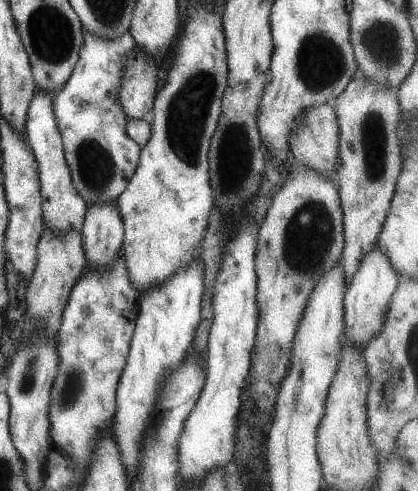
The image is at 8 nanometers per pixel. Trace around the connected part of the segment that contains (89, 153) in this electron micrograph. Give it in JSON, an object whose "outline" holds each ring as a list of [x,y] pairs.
{"outline":[[[82,29],[83,41],[71,75],[52,97],[52,112],[62,139],[62,150],[67,162],[71,179],[77,193],[90,208],[99,204],[115,204],[117,196],[125,189],[138,164],[140,147],[125,131],[128,120],[123,113],[118,98],[126,59],[135,46],[135,40],[128,31],[113,39],[103,39]]]}

